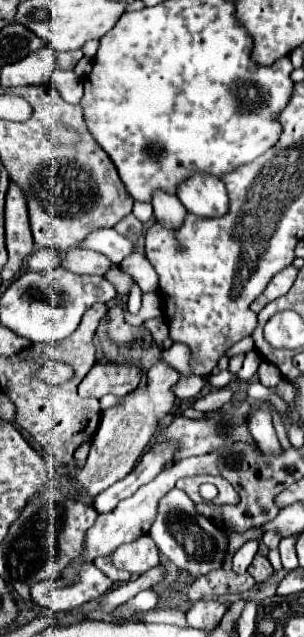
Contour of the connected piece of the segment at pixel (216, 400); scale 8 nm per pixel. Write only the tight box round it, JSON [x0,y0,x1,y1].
[192,389,232,413]

